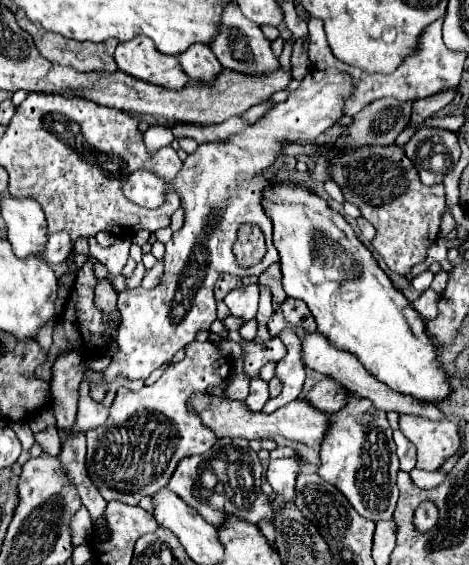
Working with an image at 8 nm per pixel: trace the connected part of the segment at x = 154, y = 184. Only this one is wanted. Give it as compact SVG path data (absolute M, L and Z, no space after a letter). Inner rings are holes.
M337 70L307 72L297 90L281 104L269 108L261 120L253 126L229 136L223 142L201 144L193 154L187 156L183 168L173 182L163 180L155 172L135 170L121 184L123 196L133 204L145 208L157 208L163 204L167 190L175 190L185 210L185 224L165 244L165 274L161 284L153 290L135 288L119 292L117 308L121 312L121 324L117 330L119 354L111 360L111 366L103 372L103 386L91 388L91 398L101 402L107 394L107 386L117 378L125 376L131 380L147 380L155 368L167 364L177 350L195 340L199 330L209 330L217 320L213 288L221 274L255 276L255 266L241 268L235 264L233 242L241 224L257 224L267 240L267 256L259 264L279 262L279 252L271 242L273 224L261 206L261 198L271 182L265 180L263 172L275 164L281 150L289 142L313 142L319 134L331 128L343 114L343 100L353 90L353 80Z

